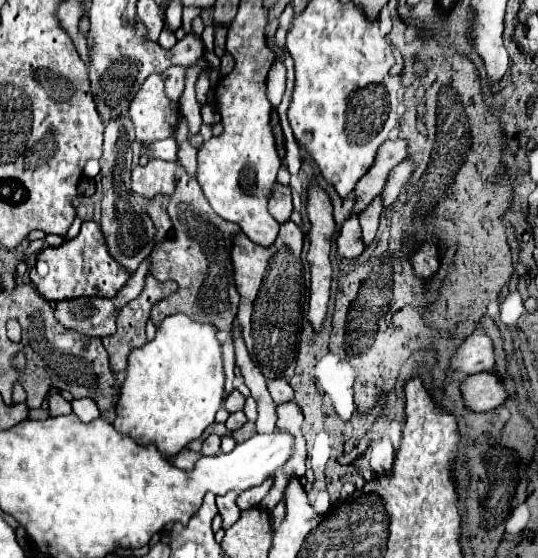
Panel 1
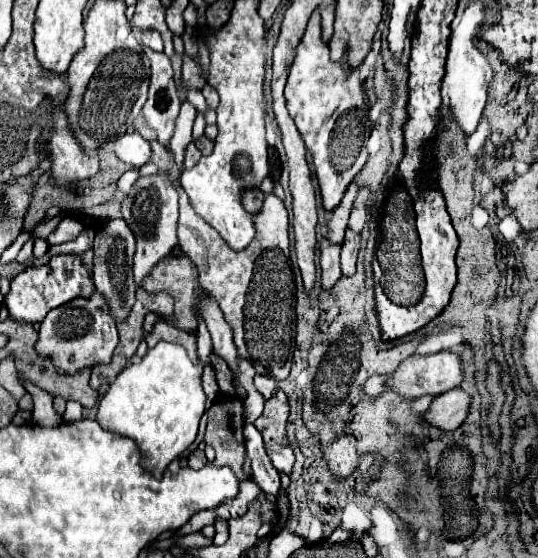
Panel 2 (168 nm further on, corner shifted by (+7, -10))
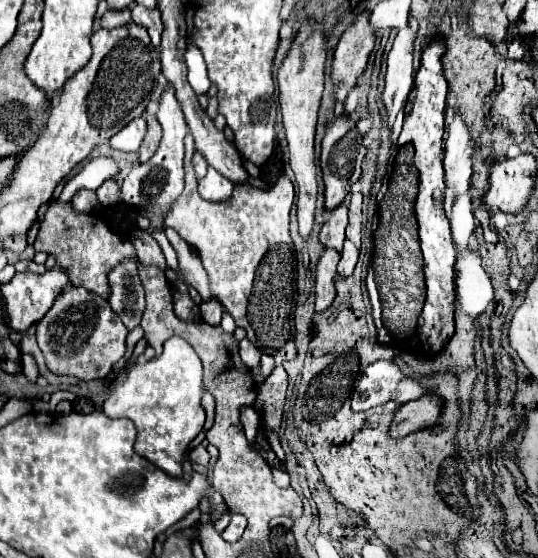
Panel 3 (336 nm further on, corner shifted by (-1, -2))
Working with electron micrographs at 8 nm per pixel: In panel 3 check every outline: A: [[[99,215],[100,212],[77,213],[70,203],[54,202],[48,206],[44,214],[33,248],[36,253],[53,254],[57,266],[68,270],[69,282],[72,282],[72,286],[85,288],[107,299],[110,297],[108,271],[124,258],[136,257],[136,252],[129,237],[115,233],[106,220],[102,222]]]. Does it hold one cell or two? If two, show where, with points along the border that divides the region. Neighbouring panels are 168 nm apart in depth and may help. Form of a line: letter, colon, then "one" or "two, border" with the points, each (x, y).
A: one

